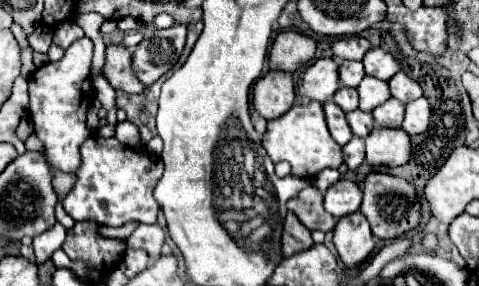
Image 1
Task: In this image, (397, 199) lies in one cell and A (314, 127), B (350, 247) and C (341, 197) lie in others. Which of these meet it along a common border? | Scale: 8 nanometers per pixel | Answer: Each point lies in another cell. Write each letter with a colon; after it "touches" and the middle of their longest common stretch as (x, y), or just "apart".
A: apart
B: touches (368, 224)
C: touches (362, 196)

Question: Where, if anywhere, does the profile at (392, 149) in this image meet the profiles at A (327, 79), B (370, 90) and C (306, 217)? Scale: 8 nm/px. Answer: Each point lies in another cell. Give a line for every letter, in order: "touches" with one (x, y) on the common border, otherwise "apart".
A: apart
B: apart
C: apart

